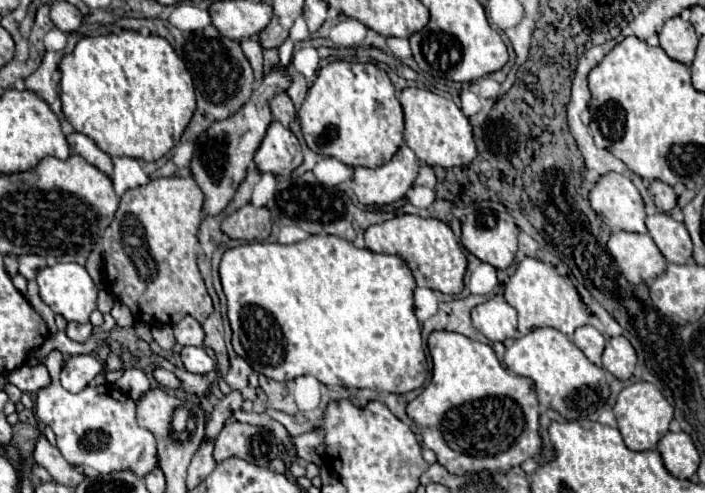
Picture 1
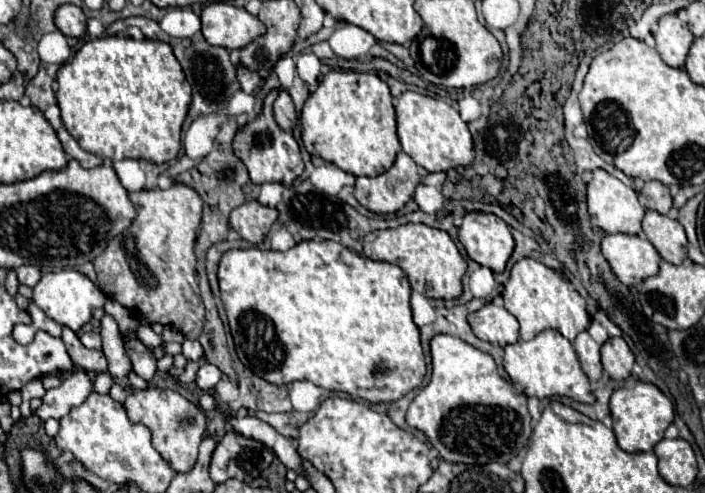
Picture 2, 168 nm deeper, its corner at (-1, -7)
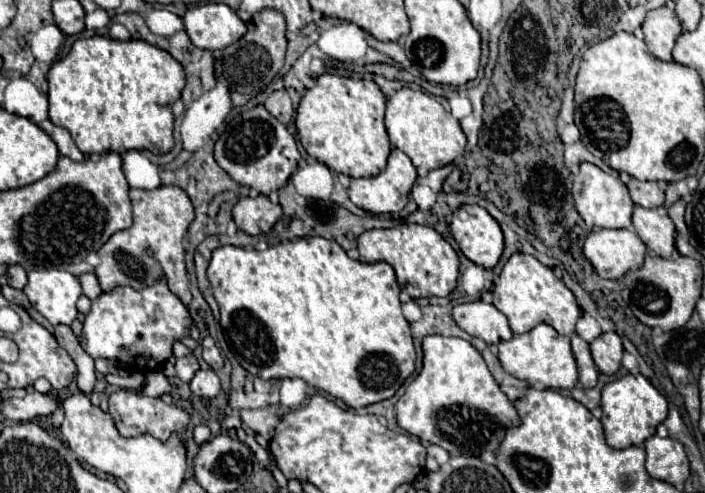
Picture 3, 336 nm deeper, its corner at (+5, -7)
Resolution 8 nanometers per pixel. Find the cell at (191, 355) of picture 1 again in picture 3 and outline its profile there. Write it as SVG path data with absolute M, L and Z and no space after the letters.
M200 369L200 371L196 371L194 379L190 381L190 389L192 389L192 393L196 397L212 399L212 397L216 397L220 393L220 379L212 369L208 369L208 371Z

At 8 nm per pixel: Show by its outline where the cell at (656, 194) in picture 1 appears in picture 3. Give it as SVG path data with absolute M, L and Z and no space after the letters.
M630 179L626 183L626 187L630 187L630 197L636 205L642 207L662 207L664 205L664 191L658 187L658 183L654 181L638 181L638 179Z

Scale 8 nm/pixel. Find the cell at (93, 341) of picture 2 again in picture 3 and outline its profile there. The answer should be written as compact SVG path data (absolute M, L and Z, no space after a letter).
M160 277L142 291L114 287L92 299L92 309L84 319L80 345L92 359L110 359L132 373L148 373L166 363L172 355L172 345L188 337L192 323L188 307L168 289L166 279Z

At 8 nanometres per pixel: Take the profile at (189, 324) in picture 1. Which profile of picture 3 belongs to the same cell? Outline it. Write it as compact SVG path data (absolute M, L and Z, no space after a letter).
M186 355L182 359L176 361L176 375L182 379L182 381L190 381L192 375L198 371L198 361L194 355Z

